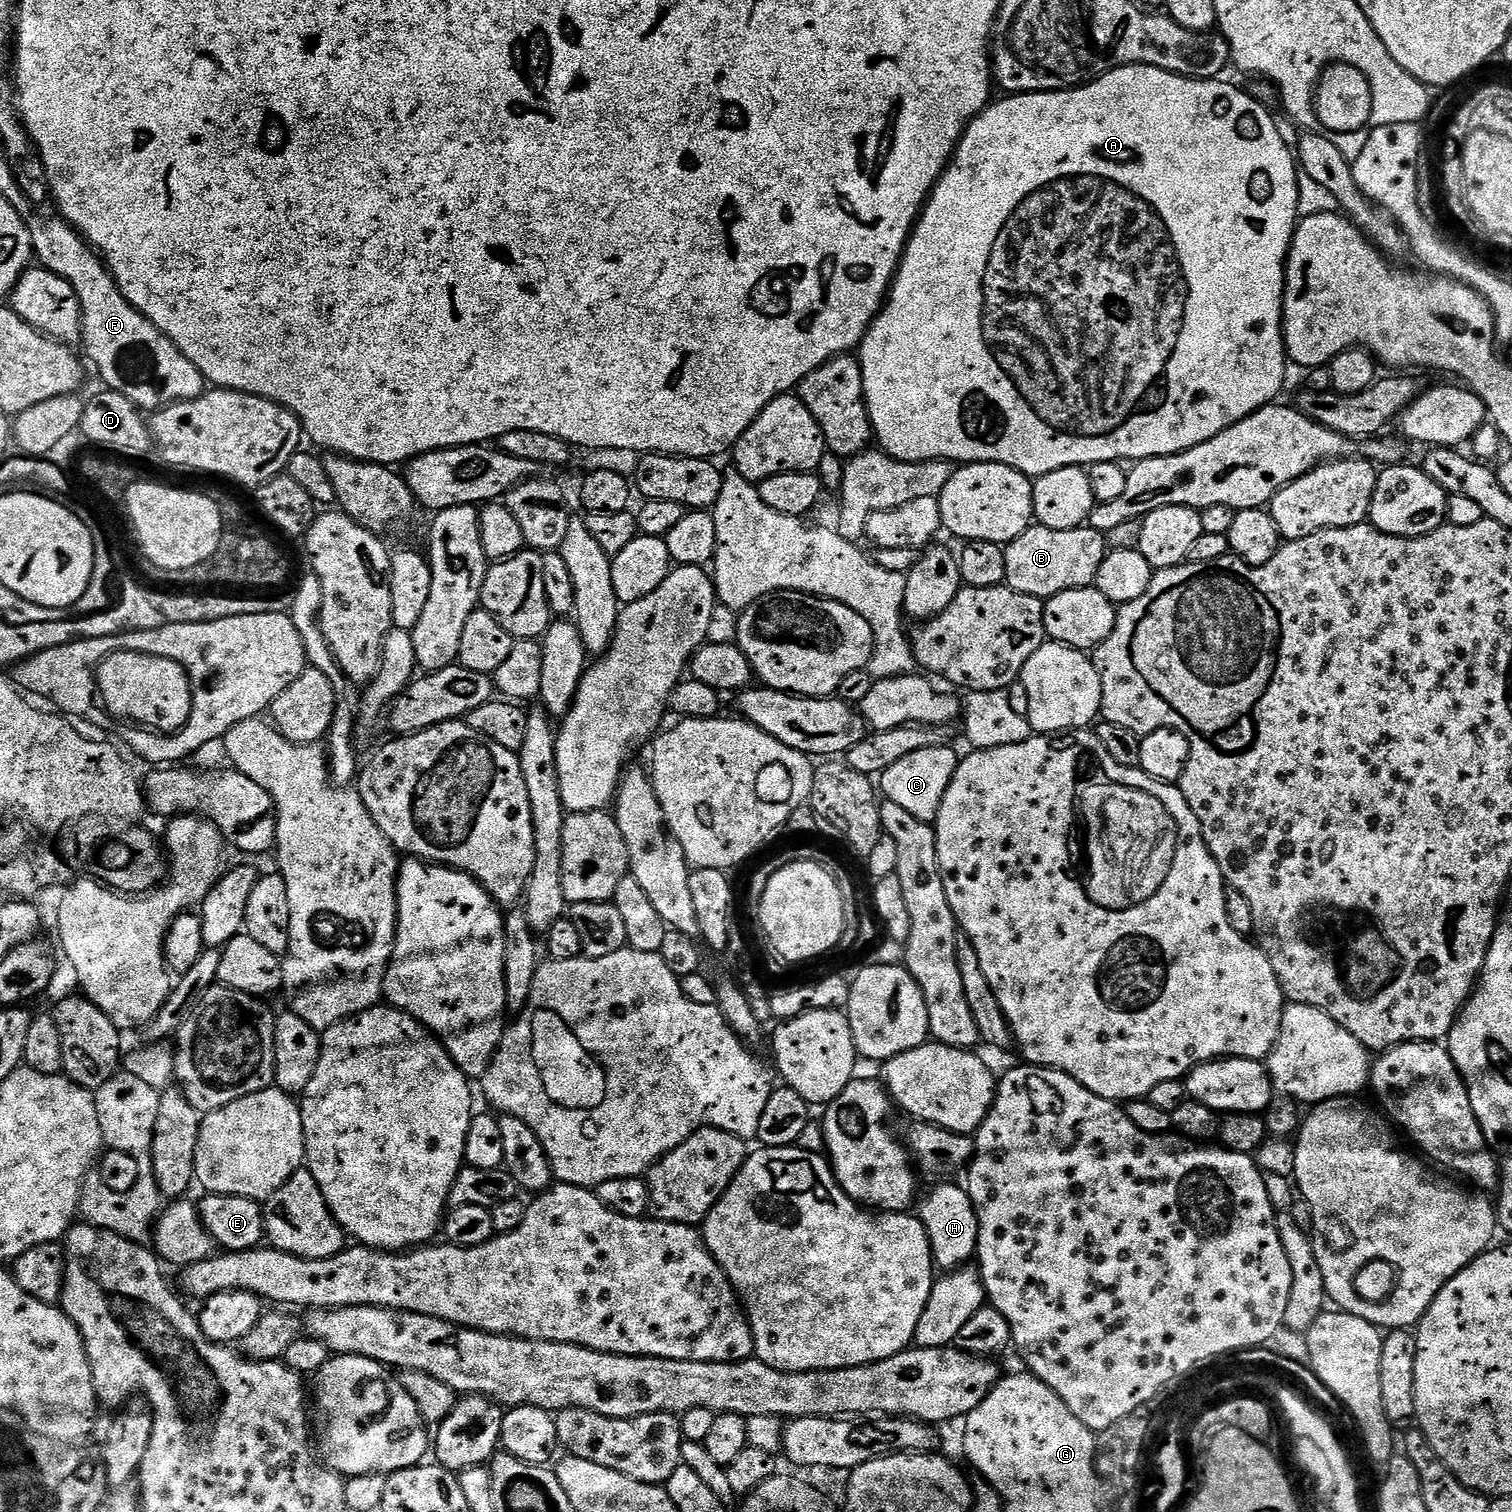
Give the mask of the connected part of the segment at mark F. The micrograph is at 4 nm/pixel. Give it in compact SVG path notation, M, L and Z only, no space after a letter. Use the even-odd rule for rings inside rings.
M63 218L40 220L31 225L32 250L39 267L66 278L74 286L80 303L80 344L83 355L92 359L98 375L104 379L105 389L122 394L136 404L137 409L155 410L174 404L177 400L193 400L206 390L204 375L120 293L108 268L96 249L91 248Z

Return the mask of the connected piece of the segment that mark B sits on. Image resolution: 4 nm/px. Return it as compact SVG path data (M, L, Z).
M1081 526L1070 530L1027 528L1004 548L1006 554L1006 584L1022 594L1047 598L1066 590L1090 588L1096 583L1098 566L1106 555L1105 533Z

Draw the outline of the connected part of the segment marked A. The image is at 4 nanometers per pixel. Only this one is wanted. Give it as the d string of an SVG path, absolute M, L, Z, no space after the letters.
M1131 64L1131 65L1130 65L1130 66L1126 66L1126 67L1125 67L1125 68L1112 68L1112 69L1111 69L1111 70L1109 70L1109 72L1105 72L1105 73L1104 73L1104 75L1102 75L1102 76L1097 76L1097 77L1096 77L1096 79L1094 79L1094 80L1090 80L1090 81L1088 81L1088 83L1086 83L1086 84L1082 84L1082 85L1080 85L1080 87L1079 87L1079 88L1066 88L1066 89L1063 89L1063 90L1061 90L1061 91L1058 91L1058 92L1021 92L1021 93L1019 93L1019 94L1008 94L1008 95L1005 95L1005 96L1004 96L1004 97L1003 97L1003 98L1000 98L1000 99L1004 99L1004 100L1000 100L1000 101L998 101L998 100L999 100L999 99L997 99L997 100L996 100L996 101L995 101L995 102L992 102L992 103L989 103L989 105L988 105L988 107L987 107L987 108L985 108L985 109L984 109L984 111L982 111L982 112L980 112L980 113L978 113L978 114L977 114L977 115L976 115L976 116L975 116L975 117L974 117L974 118L973 118L973 120L972 120L972 121L971 121L971 122L970 122L970 123L969 123L969 124L968 124L968 128L967 128L967 129L966 129L966 130L965 130L965 131L964 131L964 135L963 135L963 136L961 136L961 137L960 137L960 143L959 143L959 144L957 144L957 146L956 146L956 150L955 150L955 153L954 153L954 155L953 155L953 157L952 157L952 159L951 159L951 160L949 160L949 162L948 162L948 167L947 167L947 168L945 168L945 169L944 169L944 172L943 172L943 173L942 173L942 174L941 174L941 175L940 175L940 181L938 181L938 183L937 183L937 184L936 184L936 185L934 185L934 187L933 187L933 188L932 188L932 193L930 193L930 194L929 194L929 196L928 196L928 198L927 198L927 201L926 201L926 203L925 203L925 206L924 206L924 210L923 210L923 212L921 212L921 213L920 213L920 219L919 219L919 220L917 220L917 222L916 222L916 227L915 227L915 228L913 228L913 229L912 229L912 237L910 237L910 238L909 238L909 239L908 239L908 245L906 245L906 247L904 247L904 257L902 257L902 258L901 258L901 259L900 259L900 266L899 266L899 268L897 268L897 270L896 270L896 279L895 279L895 280L893 280L893 281L892 281L892 286L891 286L891 288L889 288L889 289L888 289L888 298L887 298L887 300L885 300L885 301L884 301L884 306L883 306L883 308L881 308L881 309L880 309L880 313L878 313L878 315L877 315L877 316L876 316L876 319L875 319L875 320L873 320L873 321L872 321L872 325L870 325L870 327L869 327L869 328L868 328L868 333L867 333L867 334L865 334L865 336L864 336L864 338L863 338L863 340L861 340L861 341L860 341L860 343L859 343L859 345L858 345L858 359L859 359L859 361L860 361L860 369L861 369L861 370L862 370L862 378L863 378L863 379L864 379L864 400L865 400L865 401L866 401L866 402L867 402L867 403L868 403L868 417L870 417L870 419L871 419L871 420L872 420L872 423L873 423L873 425L876 425L876 426L878 426L878 432L879 432L879 435L880 435L880 432L881 432L881 434L882 434L882 435L884 435L884 436L892 436L892 448L891 448L891 447L890 447L890 455L891 455L891 457L892 457L892 459L893 459L893 460L901 460L901 461L902 461L902 462L922 462L922 461L923 461L923 460L950 460L950 461L953 461L953 462L959 462L959 463L960 463L960 464L961 464L961 465L966 465L966 464L1001 464L1001 465L1002 465L1002 466L1010 466L1010 467L1011 467L1011 468L1013 468L1013 469L1014 469L1014 470L1018 470L1018 471L1019 471L1019 472L1020 472L1020 473L1022 473L1022 475L1024 475L1024 476L1026 476L1026 477L1029 477L1029 478L1035 478L1035 477L1037 477L1037 476L1045 476L1045 475L1046 475L1046 474L1050 474L1050 473L1051 473L1051 472L1053 472L1053 471L1054 471L1054 470L1062 470L1062 469L1063 469L1063 468L1075 468L1075 467L1077 467L1077 466L1091 466L1091 465L1094 465L1094 464L1097 464L1097 463L1098 463L1098 462L1110 462L1110 461L1111 461L1111 460L1115 460L1115 461L1116 461L1116 460L1118 460L1118 459L1120 459L1120 458L1132 458L1132 459L1134 459L1134 460L1137 460L1137 461L1138 461L1138 460L1148 460L1148 459L1150 459L1150 458L1151 458L1151 457L1152 457L1152 456L1172 456L1172 455L1173 455L1173 454L1174 454L1174 453L1176 453L1176 452L1184 452L1184 451L1185 451L1185 450L1186 450L1186 449L1188 449L1188 448L1193 448L1193 447L1194 447L1194 446L1198 446L1198 445L1199 445L1199 444L1201 444L1201 443L1202 443L1202 442L1206 442L1206 441L1207 441L1207 440L1209 440L1209 439L1210 439L1210 438L1214 438L1214 437L1215 437L1215 436L1216 436L1216 435L1217 435L1217 434L1218 434L1218 433L1219 433L1219 432L1221 432L1221 431L1222 431L1222 430L1226 430L1226 429L1227 429L1227 428L1229 428L1229 427L1230 427L1230 426L1234 426L1234 425L1235 425L1235 424L1237 424L1237 423L1238 423L1238 421L1239 421L1239 420L1241 420L1241 419L1242 419L1242 418L1246 418L1246 417L1247 417L1247 416L1249 416L1249 415L1250 415L1250 414L1254 414L1254 413L1255 413L1255 412L1256 412L1256 411L1257 411L1257 410L1259 410L1259 408L1265 408L1265 407L1266 407L1266 405L1268 405L1268 404L1270 404L1270 403L1273 403L1273 401L1275 401L1275 400L1276 400L1276 399L1277 399L1277 397L1279 397L1279 396L1276 396L1276 395L1278 395L1278 394L1279 394L1279 392L1280 392L1280 391L1282 391L1282 390L1283 390L1283 388L1284 388L1284 364L1285 364L1285 365L1286 365L1286 353L1285 353L1285 351L1284 351L1284 270L1285 270L1285 267L1286 267L1286 261L1287 261L1287 258L1288 258L1288 251L1290 251L1290 250L1291 250L1291 248L1292 248L1292 236L1293 236L1293 235L1294 235L1294 234L1295 234L1295 232L1296 232L1296 226L1297 226L1297 223L1298 223L1298 217L1299 217L1299 216L1300 216L1300 212L1299 212L1299 175L1298 175L1298 161L1297 161L1297 157L1296 157L1296 156L1295 156L1295 155L1294 155L1294 152L1293 152L1293 149L1292 149L1292 148L1291 148L1291 147L1290 147L1290 149L1288 149L1288 144L1287 144L1287 142L1286 142L1286 141L1284 141L1284 136L1283 136L1283 134L1282 134L1282 133L1280 133L1280 128L1279 128L1279 126L1278 126L1278 125L1276 125L1276 120L1275 120L1275 118L1274 118L1274 117L1272 117L1272 116L1271 116L1271 114L1270 114L1270 113L1268 113L1268 112L1271 112L1271 111L1269 111L1269 109L1268 109L1268 108L1267 108L1267 107L1265 107L1265 105L1263 105L1263 104L1260 104L1260 103L1259 103L1259 102L1258 102L1258 101L1256 101L1256 100L1255 100L1255 98L1254 98L1254 97L1252 97L1252 96L1250 96L1250 95L1248 95L1248 93L1247 93L1247 91L1245 91L1245 89L1244 89L1244 88L1243 88L1243 87L1241 87L1241 88L1235 88L1235 86L1234 86L1234 85L1232 85L1232 84L1223 84L1223 82L1222 82L1222 81L1223 81L1223 79L1220 79L1220 78L1213 78L1213 79L1210 79L1210 80L1192 80L1192 79L1191 79L1191 78L1189 78L1189 77L1188 77L1188 76L1176 76L1176 75L1175 75L1175 74L1173 74L1173 72L1167 72L1167 71L1166 71L1166 70L1162 70L1162 69L1161 69L1161 68L1155 68L1155 67L1154 67L1154 66L1146 66L1146 65L1145 65L1145 64Z

